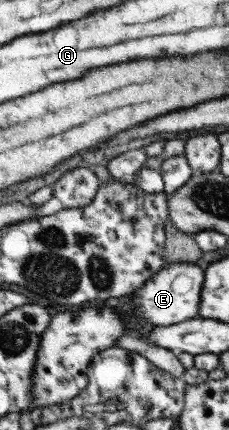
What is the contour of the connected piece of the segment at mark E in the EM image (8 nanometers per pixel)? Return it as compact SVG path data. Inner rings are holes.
M166 264L136 290L133 306L137 316L155 327L170 326L197 317L203 281L204 272L195 264Z

